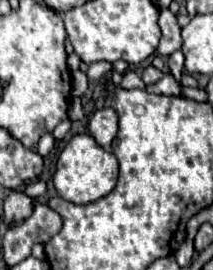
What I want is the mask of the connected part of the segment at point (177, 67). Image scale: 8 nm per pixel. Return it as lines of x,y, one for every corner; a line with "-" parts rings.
175,51
175,53
169,57
169,61
167,61
167,65
169,65
169,69
171,69
171,75
173,75
175,79
179,79
181,73
183,73
183,61
185,61
185,57
183,57
181,51

